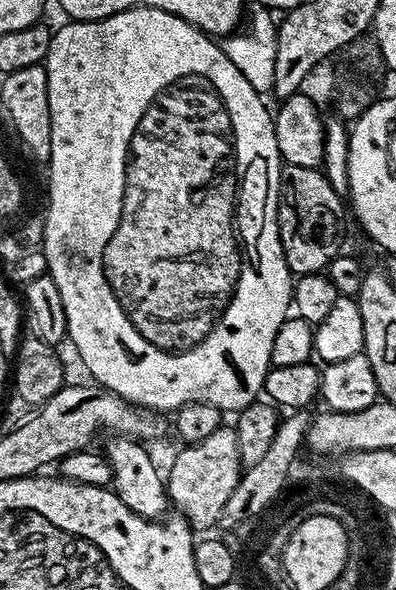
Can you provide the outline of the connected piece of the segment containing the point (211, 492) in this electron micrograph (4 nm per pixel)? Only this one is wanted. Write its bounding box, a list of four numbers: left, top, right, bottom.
[165,426,241,530]

